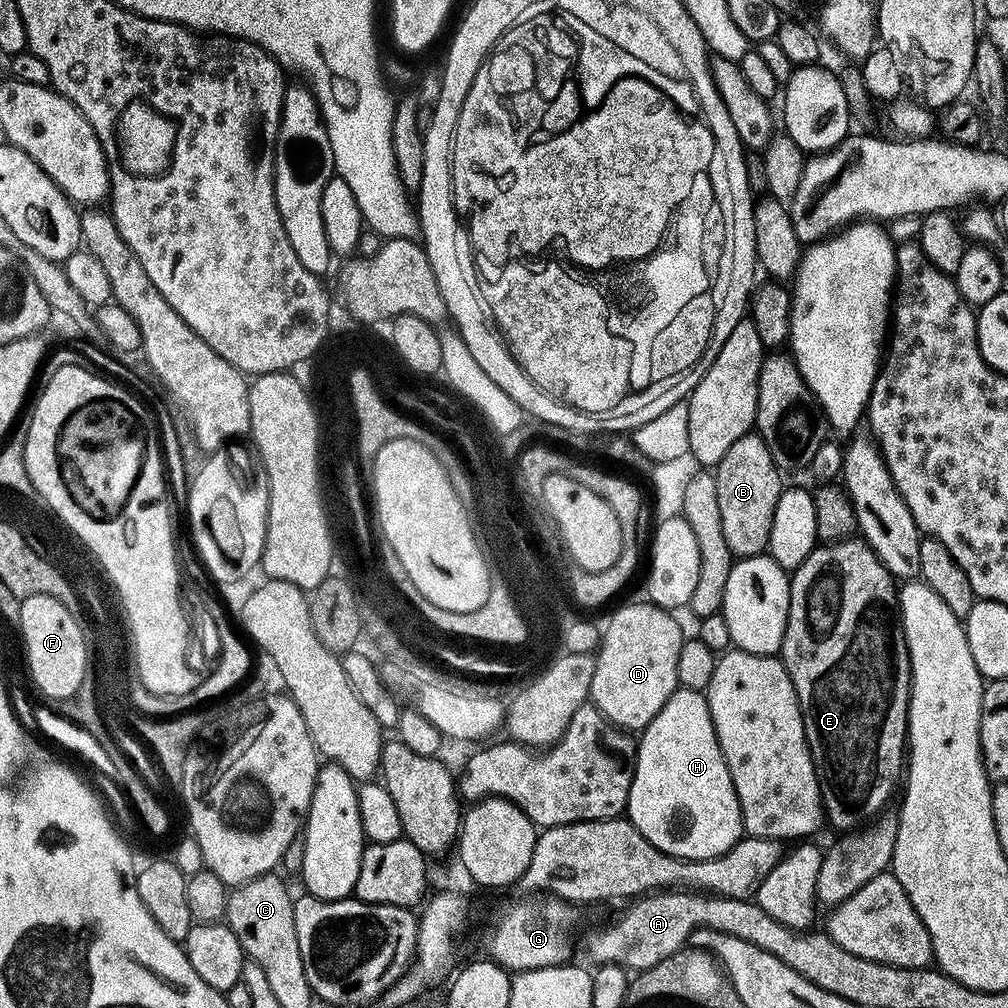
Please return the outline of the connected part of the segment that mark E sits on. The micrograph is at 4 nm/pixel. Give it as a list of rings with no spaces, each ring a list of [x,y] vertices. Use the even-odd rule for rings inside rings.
[[[849,538],[839,540],[833,544],[821,543],[819,546],[812,549],[812,553],[806,557],[801,564],[798,565],[790,576],[790,610],[788,611],[788,621],[786,622],[786,630],[784,631],[784,641],[778,653],[779,659],[783,660],[786,670],[790,674],[790,678],[794,682],[794,690],[800,699],[800,708],[804,711],[804,729],[806,730],[806,742],[808,748],[812,751],[812,761],[816,767],[816,775],[820,777],[820,801],[824,804],[824,818],[830,825],[833,824],[837,828],[837,833],[847,834],[853,830],[859,829],[861,826],[867,825],[869,822],[876,819],[885,811],[884,808],[888,804],[888,799],[892,796],[892,791],[896,788],[896,779],[901,779],[902,769],[906,764],[906,741],[908,739],[908,695],[912,689],[912,671],[910,670],[910,658],[908,657],[908,647],[904,641],[904,629],[900,626],[900,618],[898,615],[898,588],[894,583],[894,577],[888,571],[887,566],[878,558],[878,554],[866,543],[863,538]]]

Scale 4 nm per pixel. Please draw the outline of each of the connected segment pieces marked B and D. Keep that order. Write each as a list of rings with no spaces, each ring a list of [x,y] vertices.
[[[758,434],[738,438],[714,465],[718,482],[718,511],[722,514],[722,535],[733,557],[762,556],[768,552],[770,526],[774,526],[774,506],[782,491],[782,469],[774,462],[766,442]]]
[[[643,603],[624,604],[609,618],[595,653],[591,703],[611,724],[625,730],[643,730],[666,706],[678,687],[678,650],[682,650],[686,639],[671,611]]]

